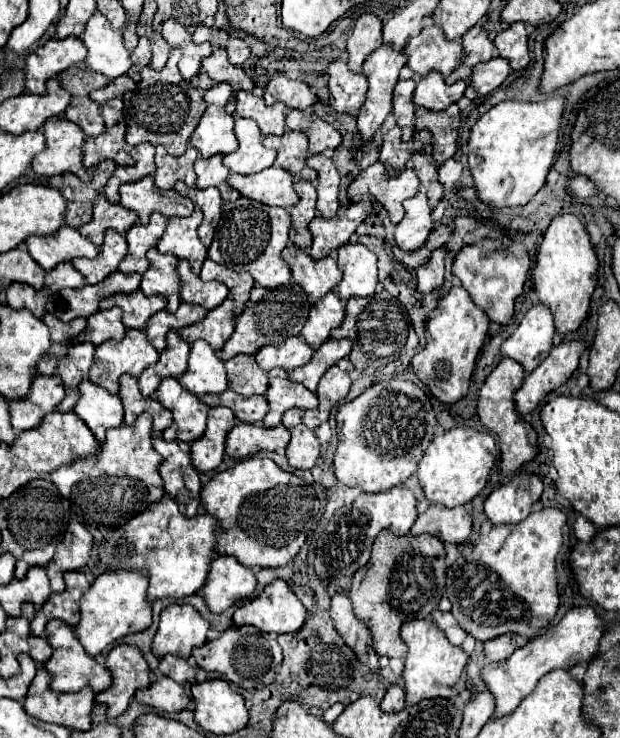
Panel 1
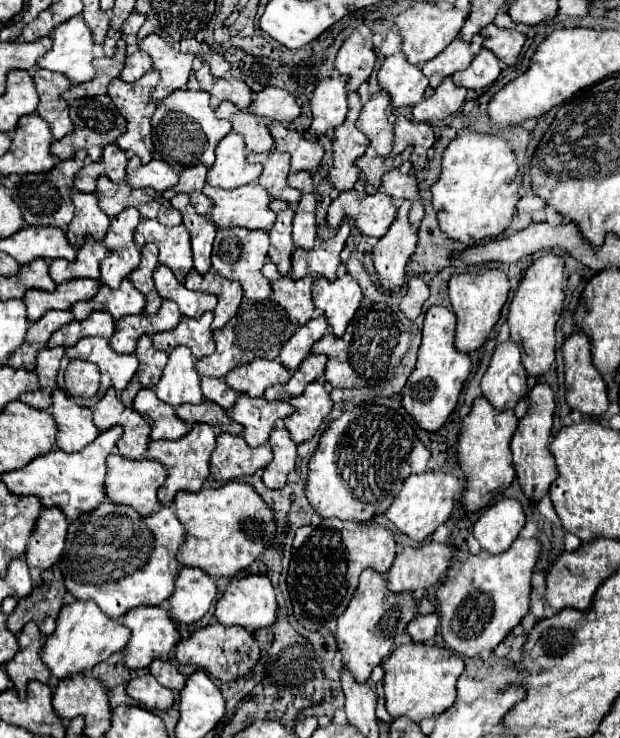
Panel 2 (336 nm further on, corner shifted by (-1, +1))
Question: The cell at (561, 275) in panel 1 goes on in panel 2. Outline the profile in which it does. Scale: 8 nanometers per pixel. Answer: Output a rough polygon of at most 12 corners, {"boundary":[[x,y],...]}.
{"boundary":[[538,257],[510,303],[528,375],[554,363],[564,259]]}

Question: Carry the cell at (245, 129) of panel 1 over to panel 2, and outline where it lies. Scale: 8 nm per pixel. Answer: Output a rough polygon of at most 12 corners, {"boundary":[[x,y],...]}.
{"boundary":[[228,133],[216,145],[206,183],[236,189],[256,181],[244,139]]}

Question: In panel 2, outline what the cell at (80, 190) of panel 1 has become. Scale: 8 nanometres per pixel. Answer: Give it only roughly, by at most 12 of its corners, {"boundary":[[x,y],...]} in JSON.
{"boundary":[[86,151],[14,189],[26,225],[66,229]]}

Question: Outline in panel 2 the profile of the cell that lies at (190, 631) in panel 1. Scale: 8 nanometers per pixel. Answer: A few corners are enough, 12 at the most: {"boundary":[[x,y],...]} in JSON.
{"boundary":[[162,607],[130,609],[124,665],[170,659],[180,641]]}

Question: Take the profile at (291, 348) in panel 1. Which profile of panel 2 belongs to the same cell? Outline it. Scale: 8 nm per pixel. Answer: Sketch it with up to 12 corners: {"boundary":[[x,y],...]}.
{"boundary":[[254,359],[224,377],[230,389],[262,397],[286,383],[290,371],[278,361]]}

